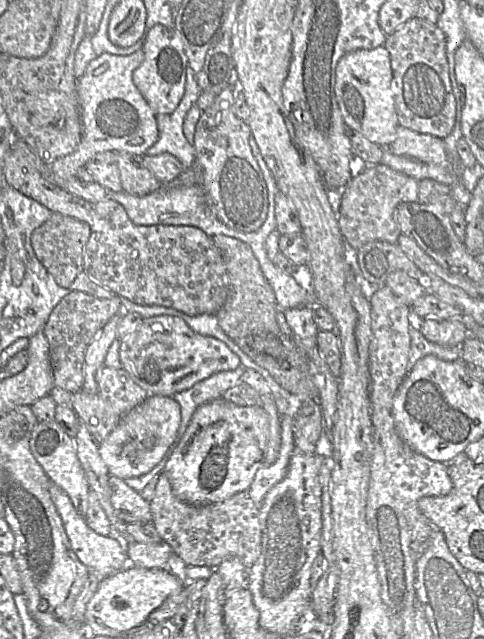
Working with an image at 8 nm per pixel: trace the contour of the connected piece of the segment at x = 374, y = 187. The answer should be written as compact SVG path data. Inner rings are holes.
M378 164L367 166L365 170L356 172L343 191L339 210L337 212L339 229L345 241L356 251L361 246L372 241L385 241L396 244L401 232L394 220L395 208L403 202L418 200L418 181L389 166Z

